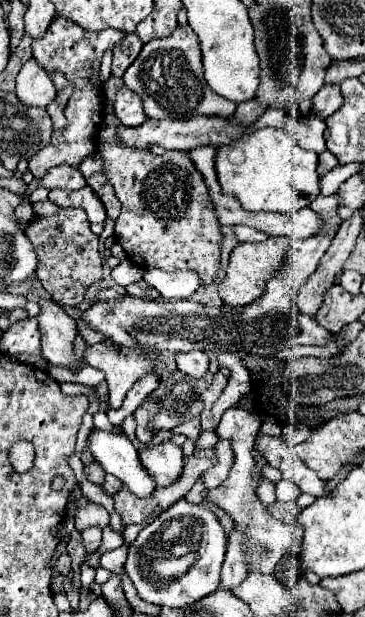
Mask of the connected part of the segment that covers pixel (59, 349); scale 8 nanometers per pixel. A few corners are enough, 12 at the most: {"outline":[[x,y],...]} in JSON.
{"outline":[[42,304],[38,328],[50,364],[78,374],[86,362],[74,354],[78,336],[58,304]]}

